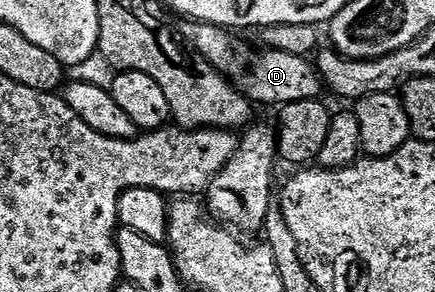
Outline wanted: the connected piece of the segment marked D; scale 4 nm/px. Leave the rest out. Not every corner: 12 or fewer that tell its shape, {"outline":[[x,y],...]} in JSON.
{"outline":[[177,25],[251,105],[319,99],[307,57],[257,52],[229,28]]}

